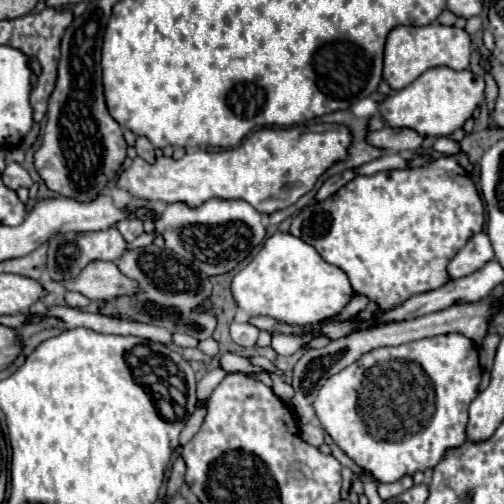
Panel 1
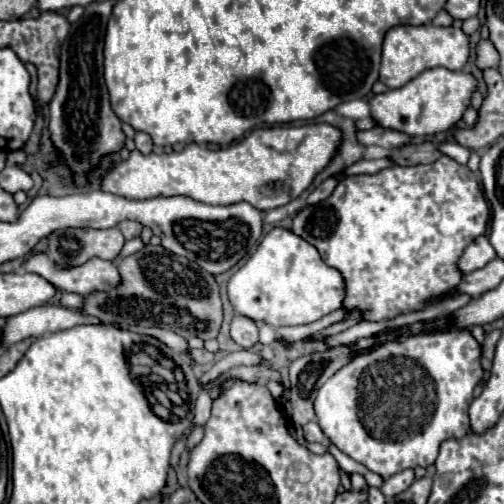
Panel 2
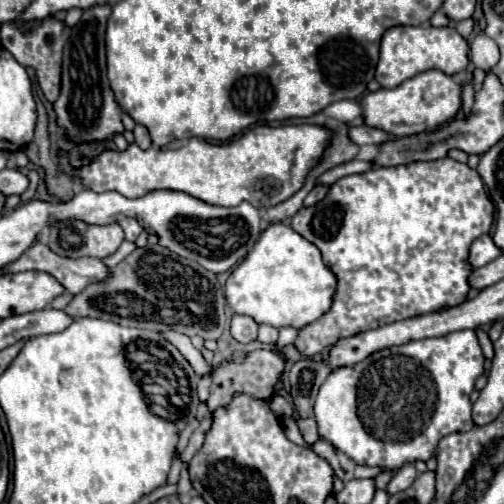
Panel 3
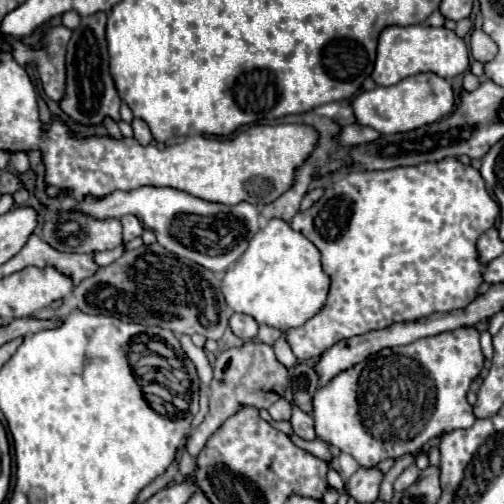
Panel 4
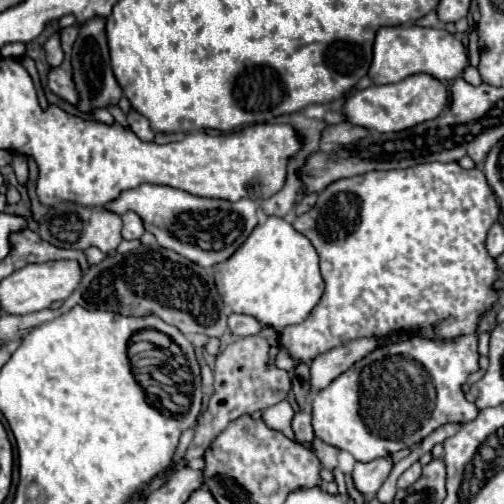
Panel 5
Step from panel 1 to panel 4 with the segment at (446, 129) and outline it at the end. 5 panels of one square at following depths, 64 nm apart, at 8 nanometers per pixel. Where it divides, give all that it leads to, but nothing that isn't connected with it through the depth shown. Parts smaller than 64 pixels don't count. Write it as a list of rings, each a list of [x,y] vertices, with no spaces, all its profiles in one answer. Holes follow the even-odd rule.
[[[426,72],[408,76],[394,86],[376,86],[374,90],[364,90],[354,96],[350,106],[358,124],[370,126],[380,134],[396,134],[432,124],[442,116],[448,116],[454,110],[454,96],[448,80]]]

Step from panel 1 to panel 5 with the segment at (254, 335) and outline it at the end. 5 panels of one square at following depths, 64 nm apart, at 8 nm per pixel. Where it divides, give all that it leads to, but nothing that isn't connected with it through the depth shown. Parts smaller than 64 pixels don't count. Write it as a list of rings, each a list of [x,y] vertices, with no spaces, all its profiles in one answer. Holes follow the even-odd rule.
[[[230,314],[228,326],[230,326],[232,334],[238,336],[238,338],[252,336],[252,334],[258,334],[262,330],[260,322],[254,316],[246,316],[246,314]]]

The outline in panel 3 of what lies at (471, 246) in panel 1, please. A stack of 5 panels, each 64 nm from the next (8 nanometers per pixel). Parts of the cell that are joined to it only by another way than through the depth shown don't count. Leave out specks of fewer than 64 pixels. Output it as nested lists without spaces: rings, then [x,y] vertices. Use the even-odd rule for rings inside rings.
[[[484,234],[484,236],[480,236],[480,238],[476,238],[472,242],[472,248],[470,248],[470,264],[474,268],[480,268],[480,266],[492,262],[494,258],[498,258],[500,254],[502,252],[500,252],[500,248],[496,248],[492,236],[490,234]]]

